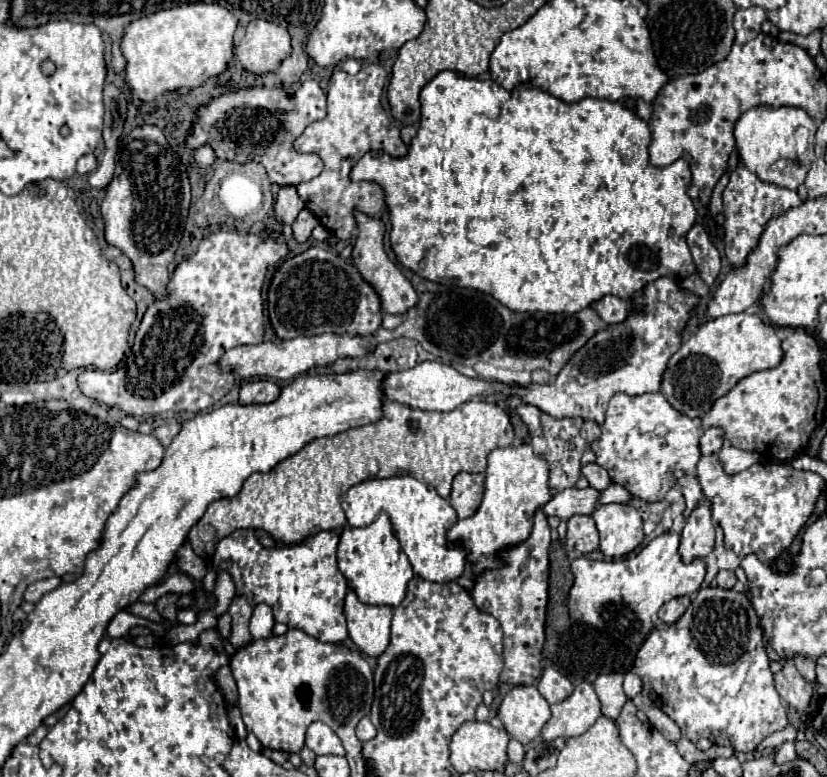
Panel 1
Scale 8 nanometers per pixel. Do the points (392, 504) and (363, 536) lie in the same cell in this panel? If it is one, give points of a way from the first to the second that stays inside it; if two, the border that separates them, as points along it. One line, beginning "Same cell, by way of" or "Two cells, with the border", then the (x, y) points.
Two cells, with the border (382, 511), (385, 511), (390, 516), (396, 537), (404, 553), (408, 556), (408, 561), (410, 561), (415, 576)

